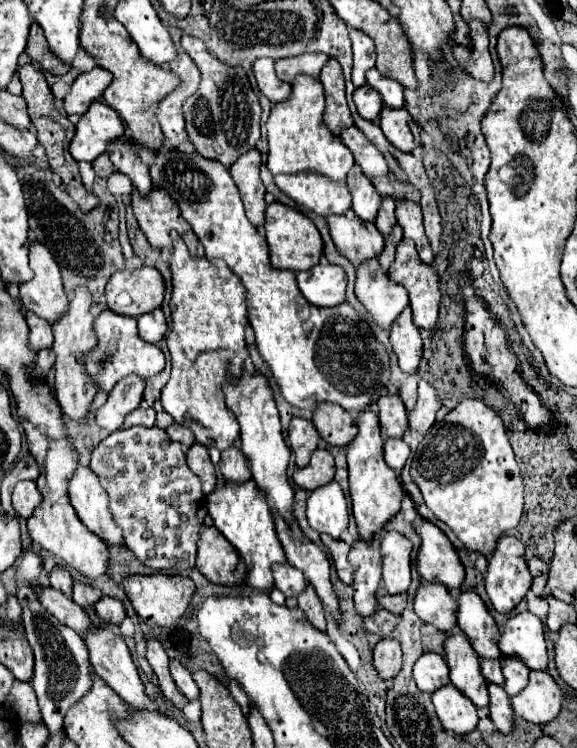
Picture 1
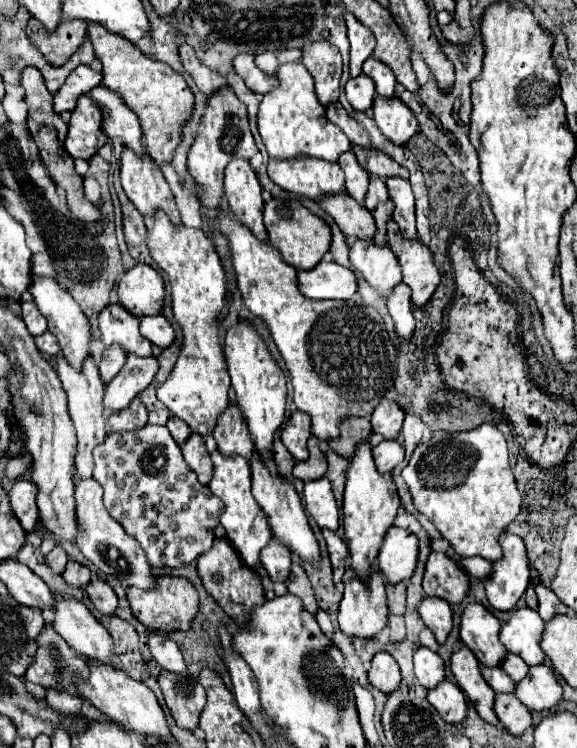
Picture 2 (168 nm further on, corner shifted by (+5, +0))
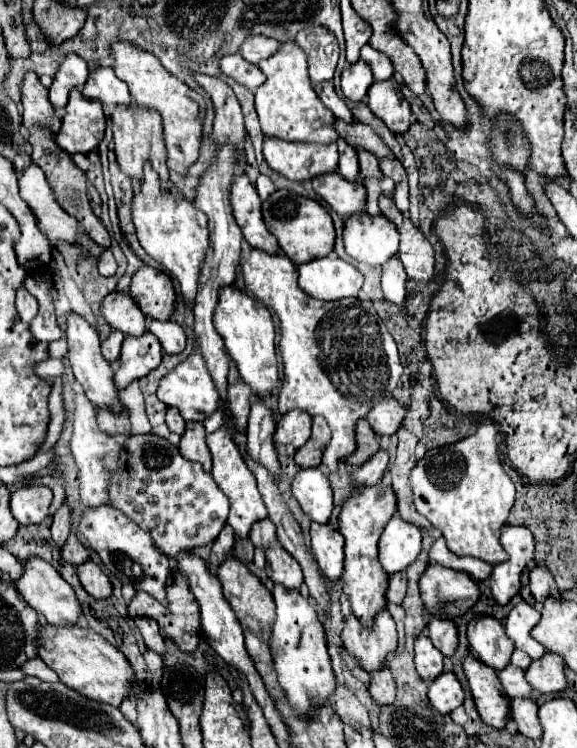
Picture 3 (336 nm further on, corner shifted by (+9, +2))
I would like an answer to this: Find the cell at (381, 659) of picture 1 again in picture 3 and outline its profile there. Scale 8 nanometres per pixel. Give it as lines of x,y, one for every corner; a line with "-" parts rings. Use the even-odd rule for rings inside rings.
382,666
380,670
372,672
368,690
370,690
372,698
376,700
376,704
380,704
380,706
386,706
386,704
394,702
396,682
394,682
394,676
392,676
392,672
390,672
388,666

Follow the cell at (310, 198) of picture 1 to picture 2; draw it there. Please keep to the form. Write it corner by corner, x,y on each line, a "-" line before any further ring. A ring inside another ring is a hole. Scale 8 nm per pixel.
298,156
298,160
270,158
268,176
282,190
312,200
328,192
344,192
342,168
338,164
326,164
324,160
310,160
310,156

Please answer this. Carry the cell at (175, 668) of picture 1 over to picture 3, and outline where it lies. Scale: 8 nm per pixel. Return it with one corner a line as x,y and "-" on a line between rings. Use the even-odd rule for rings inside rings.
136,618
134,622
136,622
138,630
142,632
142,638
144,638
148,650
152,650
152,652
164,656
164,654
166,654
166,646
164,646
164,638
162,638
162,634
160,634
158,624
156,624
152,618

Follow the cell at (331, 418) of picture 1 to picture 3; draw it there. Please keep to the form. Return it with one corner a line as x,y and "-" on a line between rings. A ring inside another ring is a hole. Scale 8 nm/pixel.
362,418
356,424
356,450
354,454
346,456
344,462
350,466
362,466
362,462
366,462
366,458
370,458
378,448
380,448
380,436

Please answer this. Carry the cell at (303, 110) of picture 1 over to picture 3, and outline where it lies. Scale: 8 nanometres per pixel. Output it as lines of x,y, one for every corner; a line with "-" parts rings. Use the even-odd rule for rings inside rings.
282,44
282,50
274,58
260,62
258,68
266,74
266,84
262,84
256,96
256,112
260,118
260,126
266,138
280,138
288,142
316,142
316,144
332,144
340,136
334,130
334,114
318,102
314,88
310,86
306,54
296,44

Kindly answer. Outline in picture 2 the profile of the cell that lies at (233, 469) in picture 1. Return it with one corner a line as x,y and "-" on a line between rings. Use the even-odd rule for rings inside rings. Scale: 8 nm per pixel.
230,402
226,412
222,412
222,416
218,418
218,424
214,428
214,438
218,450
224,456
238,454
250,460
254,442
250,440
250,432
246,432
246,420
242,420
242,412
234,408
234,402

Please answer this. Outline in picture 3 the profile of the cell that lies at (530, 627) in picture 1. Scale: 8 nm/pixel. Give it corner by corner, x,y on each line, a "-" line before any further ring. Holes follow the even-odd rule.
520,602
516,604
506,622
504,622
504,628
506,628
506,636
514,642
516,648
524,650
532,660
538,660
540,656
544,656
544,646
538,644
532,636
530,636
530,630
540,622
540,612
526,604
526,602

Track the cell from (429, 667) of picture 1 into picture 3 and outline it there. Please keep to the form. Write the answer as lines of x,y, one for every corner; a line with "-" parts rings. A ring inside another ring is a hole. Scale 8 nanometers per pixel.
418,636
416,642
414,642
414,652
416,652
416,672
420,674
420,678
424,682
432,682
436,676
442,674
442,654
440,650
436,650
430,642
428,636

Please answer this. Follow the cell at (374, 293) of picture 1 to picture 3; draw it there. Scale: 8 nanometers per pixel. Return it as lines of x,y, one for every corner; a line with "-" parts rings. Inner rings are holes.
366,212
354,214
354,218
348,218
344,222
344,248
346,254
350,254
354,260
372,268
382,268
398,252
398,230
382,216
372,218

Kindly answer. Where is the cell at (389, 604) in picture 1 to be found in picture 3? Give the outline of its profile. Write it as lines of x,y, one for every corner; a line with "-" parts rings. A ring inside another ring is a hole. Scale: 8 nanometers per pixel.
404,572
392,574
386,590
386,600
392,604
402,604
404,594
406,594
406,574

